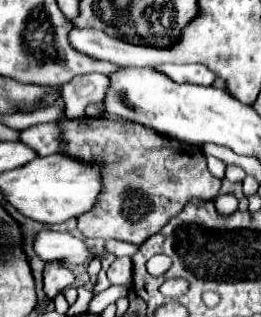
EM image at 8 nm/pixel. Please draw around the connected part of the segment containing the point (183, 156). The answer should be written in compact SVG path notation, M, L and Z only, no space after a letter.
M60 117L58 125L64 141L60 153L70 153L70 157L82 157L82 161L102 161L102 193L98 195L98 203L94 205L94 209L77 218L78 231L84 237L120 239L140 245L144 239L158 233L170 217L178 215L190 199L214 199L220 193L220 179L210 175L206 167L206 155L198 145L174 141L138 123L116 123L100 117Z

